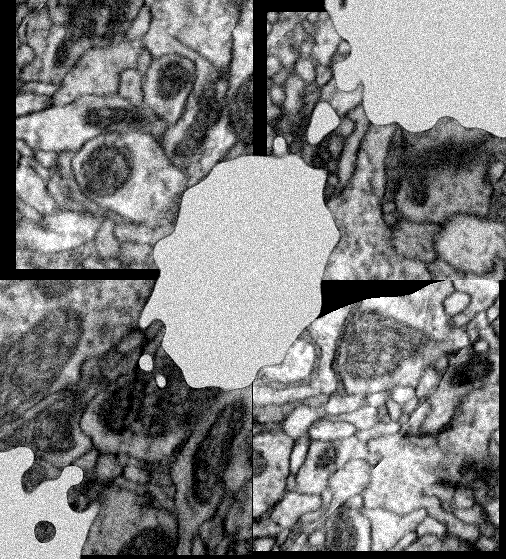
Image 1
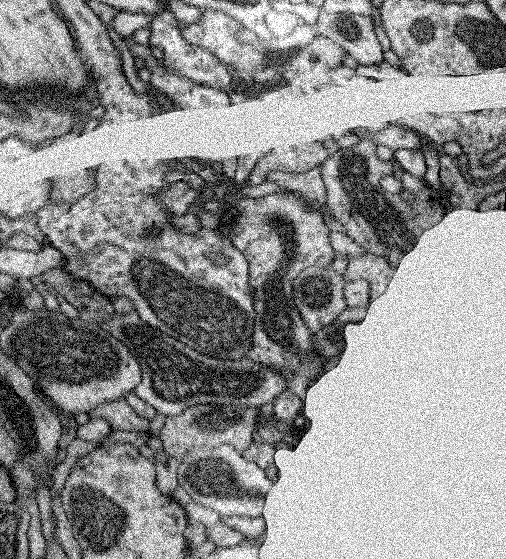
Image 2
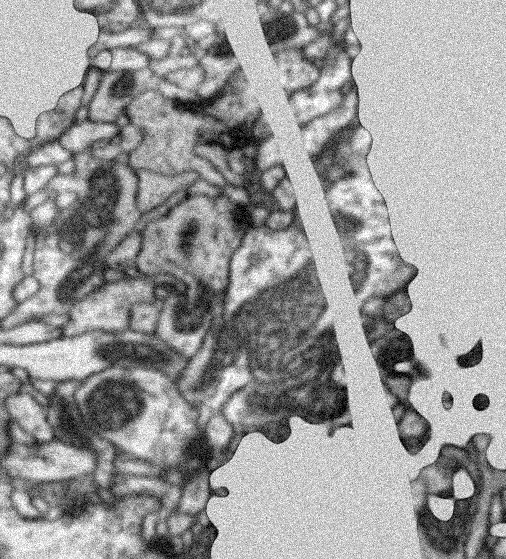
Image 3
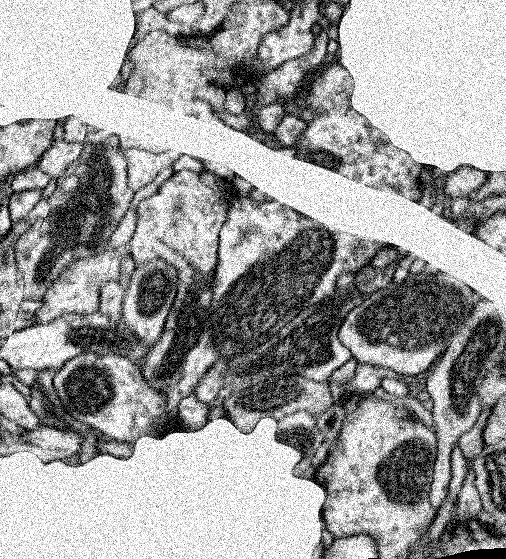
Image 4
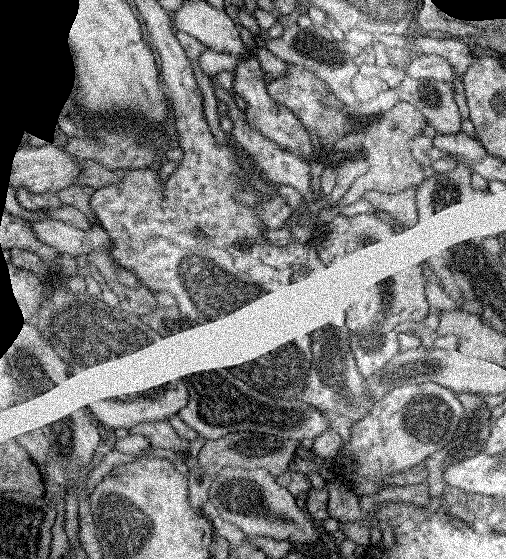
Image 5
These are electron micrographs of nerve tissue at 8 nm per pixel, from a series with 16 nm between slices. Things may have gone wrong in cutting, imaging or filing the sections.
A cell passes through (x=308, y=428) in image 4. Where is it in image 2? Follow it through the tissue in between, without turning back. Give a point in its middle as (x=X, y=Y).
(x=218, y=479)

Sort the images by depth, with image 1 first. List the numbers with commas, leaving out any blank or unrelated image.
1, 4, 3, 5, 2

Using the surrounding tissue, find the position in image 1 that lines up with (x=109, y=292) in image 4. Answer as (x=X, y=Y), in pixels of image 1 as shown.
(x=127, y=77)

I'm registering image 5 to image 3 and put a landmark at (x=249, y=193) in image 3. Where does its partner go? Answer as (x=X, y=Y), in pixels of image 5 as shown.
(x=315, y=213)

